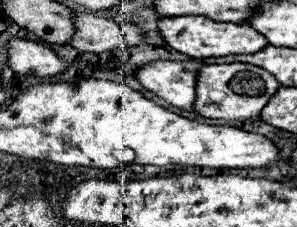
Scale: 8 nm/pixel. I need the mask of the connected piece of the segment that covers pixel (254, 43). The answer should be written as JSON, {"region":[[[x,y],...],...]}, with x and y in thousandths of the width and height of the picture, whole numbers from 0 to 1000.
{"region":[[[616,70],[616,79],[549,79],[535,97],[535,141],[556,185],[596,229],[690,264],[690,256],[744,256],[744,247],[805,247],[805,238],[859,238],[886,220],[906,185],[886,150],[859,141],[838,106],[771,106],[771,97],[717,97],[690,70]]]}

